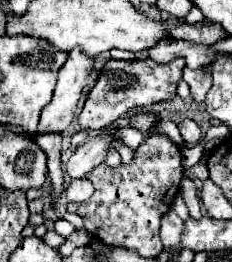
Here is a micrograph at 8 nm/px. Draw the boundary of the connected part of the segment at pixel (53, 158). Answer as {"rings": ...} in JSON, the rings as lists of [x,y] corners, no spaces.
{"rings":[[[36,133],[34,139],[40,149],[46,153],[48,157],[48,173],[52,177],[52,185],[54,185],[54,193],[52,197],[58,197],[62,191],[62,169],[60,169],[60,145],[62,145],[62,135],[60,133]]]}

